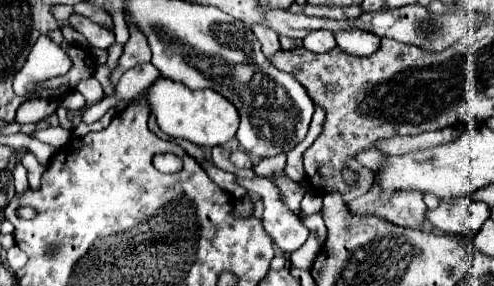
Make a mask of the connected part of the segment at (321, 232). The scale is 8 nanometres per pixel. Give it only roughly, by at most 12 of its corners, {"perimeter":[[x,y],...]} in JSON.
{"perimeter":[[321,214],[305,216],[303,226],[315,232],[319,244],[327,240],[327,228]]}

